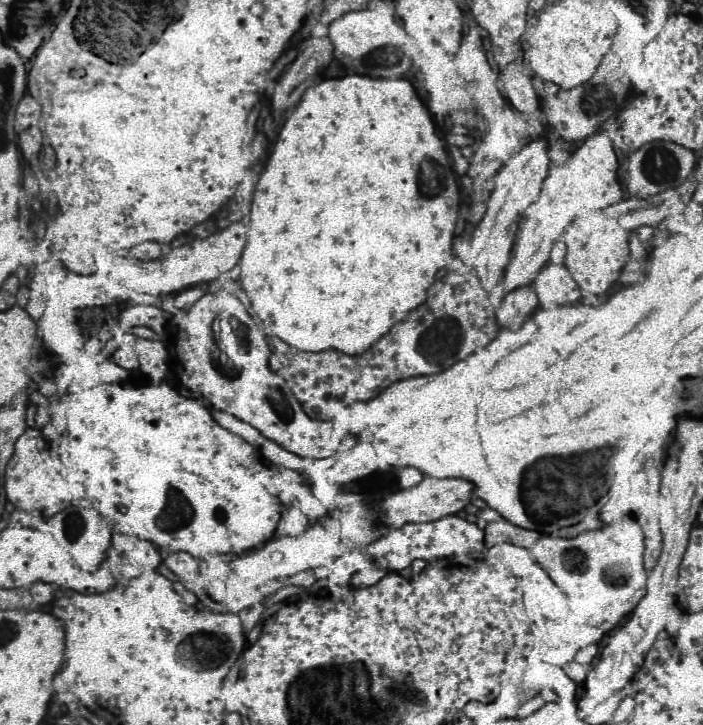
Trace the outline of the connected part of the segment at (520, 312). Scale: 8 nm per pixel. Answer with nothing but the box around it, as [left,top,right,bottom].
[497,286,539,328]

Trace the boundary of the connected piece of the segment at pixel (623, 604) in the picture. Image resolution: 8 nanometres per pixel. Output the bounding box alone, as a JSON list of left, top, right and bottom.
[529,516,649,662]

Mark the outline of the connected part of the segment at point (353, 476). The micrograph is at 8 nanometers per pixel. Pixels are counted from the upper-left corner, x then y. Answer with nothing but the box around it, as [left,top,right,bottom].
[331,442,377,486]

